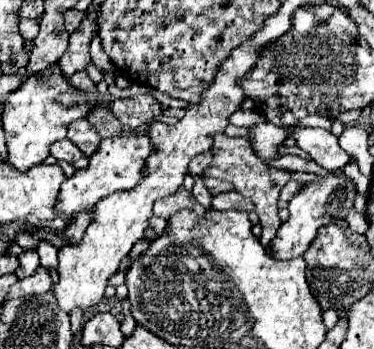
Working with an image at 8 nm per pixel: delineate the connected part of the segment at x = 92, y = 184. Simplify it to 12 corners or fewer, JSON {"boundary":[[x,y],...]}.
{"boundary":[[121,131],[103,139],[89,167],[61,185],[61,229],[73,213],[91,209],[143,179],[157,149],[149,133]]}

